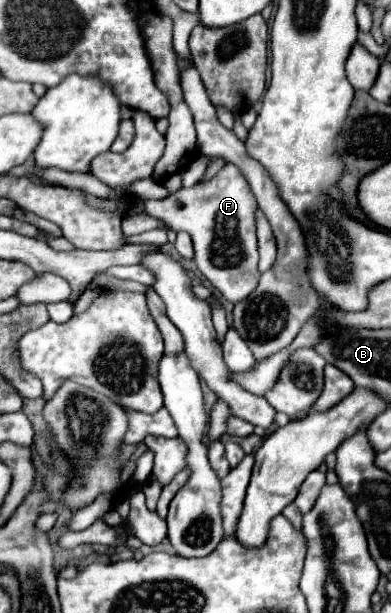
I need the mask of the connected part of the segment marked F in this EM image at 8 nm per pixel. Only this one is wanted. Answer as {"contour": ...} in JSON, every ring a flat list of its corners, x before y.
{"contour":[[227,164,213,180,193,188,181,188,163,200,145,200,145,210,167,222,173,230,185,230,191,234,197,268,225,300,237,304,257,288,261,278,255,236,257,202,237,166]]}

